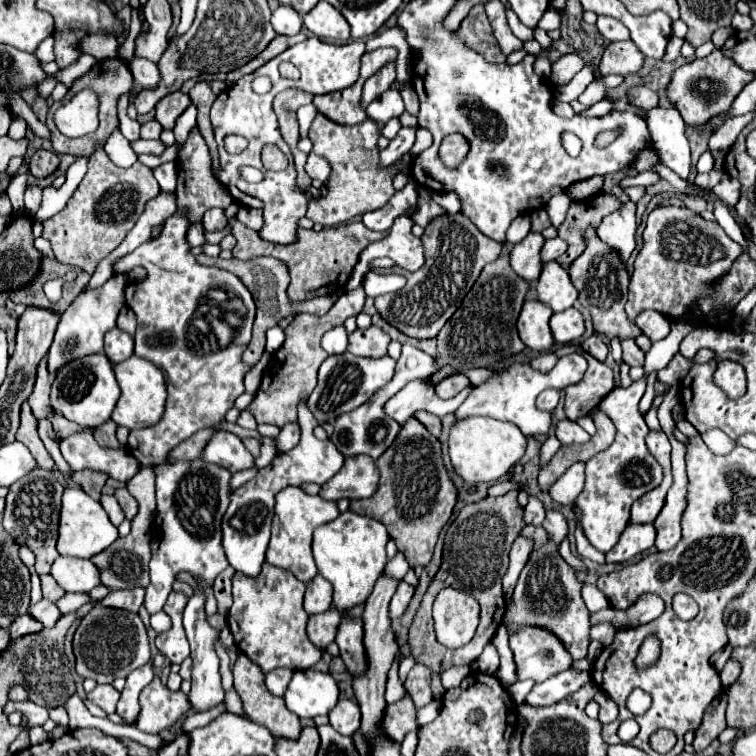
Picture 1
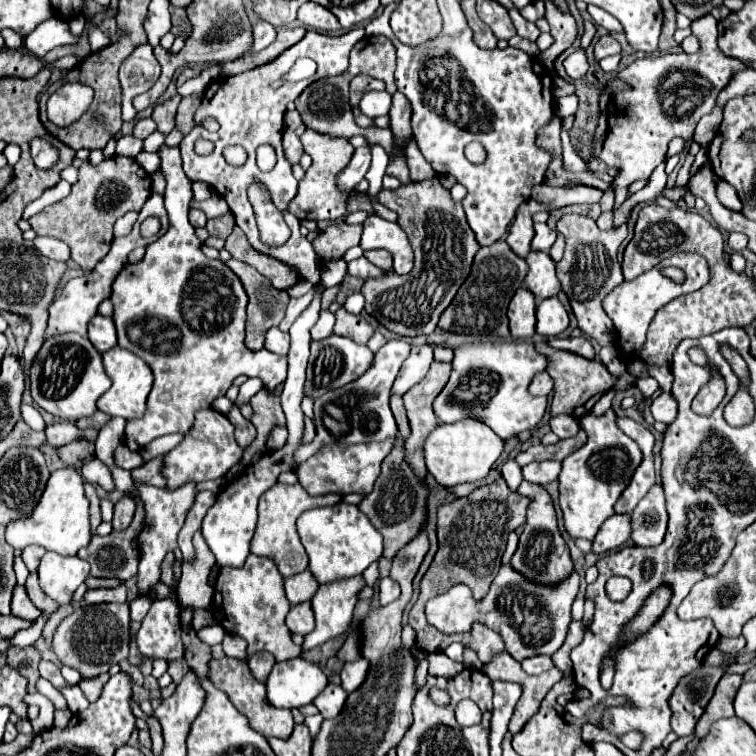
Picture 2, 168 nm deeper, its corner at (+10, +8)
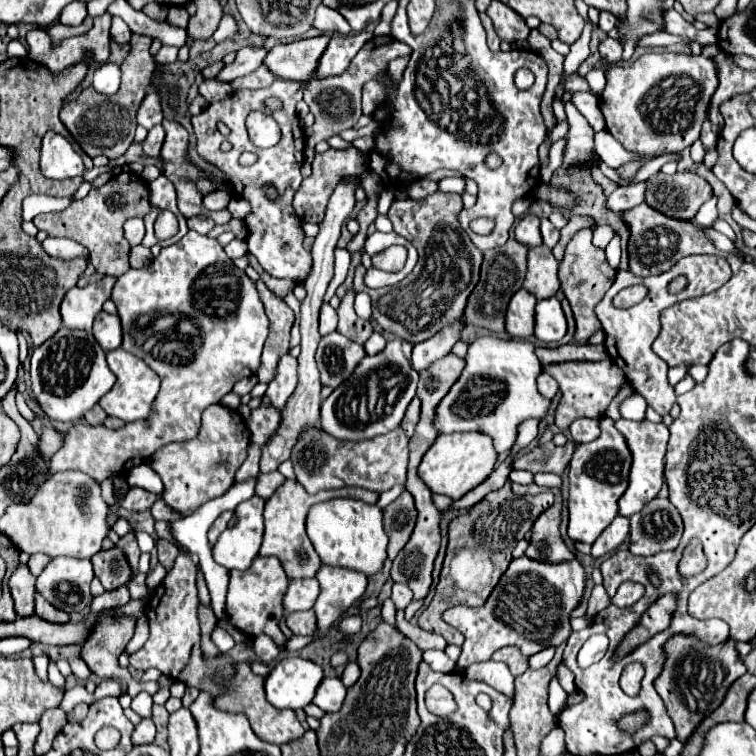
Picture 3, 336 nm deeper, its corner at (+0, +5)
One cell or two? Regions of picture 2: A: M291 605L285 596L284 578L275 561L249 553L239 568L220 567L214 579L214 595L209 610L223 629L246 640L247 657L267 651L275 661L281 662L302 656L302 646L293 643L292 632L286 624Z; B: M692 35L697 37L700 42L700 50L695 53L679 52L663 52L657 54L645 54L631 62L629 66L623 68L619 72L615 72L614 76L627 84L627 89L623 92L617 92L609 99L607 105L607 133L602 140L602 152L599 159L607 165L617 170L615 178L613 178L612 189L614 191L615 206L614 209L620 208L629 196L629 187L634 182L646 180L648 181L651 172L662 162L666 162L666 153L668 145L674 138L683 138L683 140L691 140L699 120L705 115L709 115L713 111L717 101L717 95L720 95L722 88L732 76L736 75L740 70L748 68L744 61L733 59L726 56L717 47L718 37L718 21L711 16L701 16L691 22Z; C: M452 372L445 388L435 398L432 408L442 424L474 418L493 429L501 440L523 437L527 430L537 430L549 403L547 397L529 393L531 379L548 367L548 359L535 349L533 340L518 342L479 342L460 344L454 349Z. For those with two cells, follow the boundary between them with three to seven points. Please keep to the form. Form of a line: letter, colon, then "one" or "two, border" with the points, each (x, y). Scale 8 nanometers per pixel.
A: one
B: one
C: one

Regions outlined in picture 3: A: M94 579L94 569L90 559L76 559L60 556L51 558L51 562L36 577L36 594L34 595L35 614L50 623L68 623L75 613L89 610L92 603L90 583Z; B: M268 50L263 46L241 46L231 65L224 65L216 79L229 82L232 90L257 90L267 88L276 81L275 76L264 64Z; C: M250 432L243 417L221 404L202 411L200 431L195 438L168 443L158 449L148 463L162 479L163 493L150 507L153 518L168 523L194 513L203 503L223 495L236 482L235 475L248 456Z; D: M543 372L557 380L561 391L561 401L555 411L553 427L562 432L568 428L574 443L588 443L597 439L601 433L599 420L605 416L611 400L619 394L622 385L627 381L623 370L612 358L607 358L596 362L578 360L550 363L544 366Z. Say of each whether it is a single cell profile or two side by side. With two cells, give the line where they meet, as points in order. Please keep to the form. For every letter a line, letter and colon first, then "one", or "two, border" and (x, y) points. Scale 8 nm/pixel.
A: two, border (36, 592), (39, 592), (49, 602), (72, 615)
B: two, border (263, 64), (248, 74), (233, 78), (229, 82)
C: two, border (161, 497), (166, 504), (171, 508), (175, 508), (183, 515)
D: two, border (598, 420), (582, 416), (577, 418), (568, 428)

